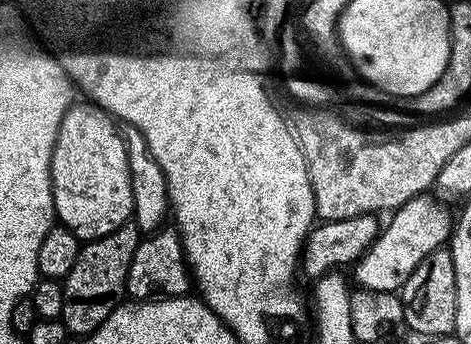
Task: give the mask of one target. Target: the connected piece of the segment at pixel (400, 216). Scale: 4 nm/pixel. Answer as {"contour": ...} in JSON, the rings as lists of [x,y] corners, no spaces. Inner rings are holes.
{"contour":[[[420,194],[408,200],[391,214],[391,221],[379,232],[378,238],[355,263],[353,280],[367,291],[397,292],[408,281],[414,269],[430,252],[441,248],[450,238],[454,217],[441,200],[431,194]]]}

